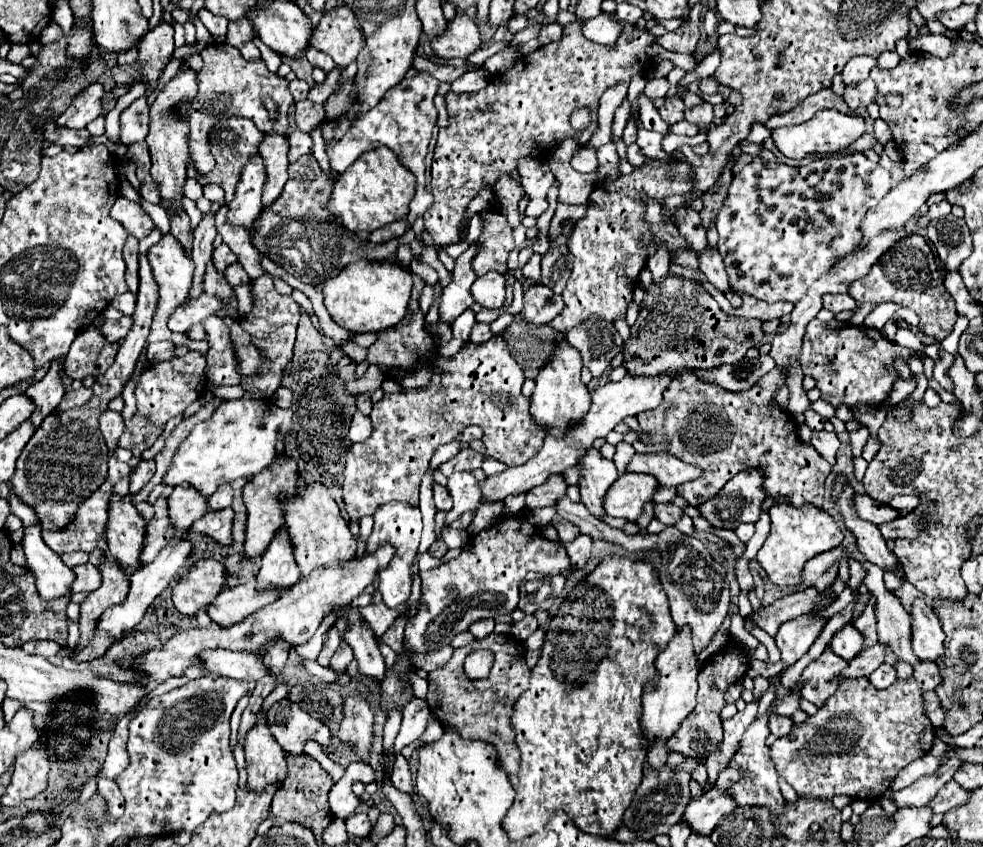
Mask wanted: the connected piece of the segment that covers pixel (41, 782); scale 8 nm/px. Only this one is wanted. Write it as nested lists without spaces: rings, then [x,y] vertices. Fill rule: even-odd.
[[[32,748],[18,756],[12,782],[2,796],[2,806],[20,806],[24,800],[40,794],[46,788],[48,770],[50,760],[42,748]]]

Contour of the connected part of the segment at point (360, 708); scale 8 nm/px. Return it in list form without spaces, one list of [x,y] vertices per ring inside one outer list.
[[[348,696],[344,700],[344,720],[340,732],[336,734],[340,742],[348,744],[364,764],[370,764],[372,756],[372,732],[374,732],[374,714],[366,700]]]

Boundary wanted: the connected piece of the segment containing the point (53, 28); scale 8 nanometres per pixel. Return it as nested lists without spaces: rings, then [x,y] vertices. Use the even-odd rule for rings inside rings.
[[[50,22],[44,30],[42,30],[42,34],[40,34],[40,42],[42,44],[50,44],[50,42],[56,42],[58,38],[62,36],[62,28],[56,24],[56,22]]]

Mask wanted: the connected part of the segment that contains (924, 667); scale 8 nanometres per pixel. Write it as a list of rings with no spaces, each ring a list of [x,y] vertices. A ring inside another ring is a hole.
[[[922,662],[914,668],[914,678],[918,680],[918,686],[922,692],[930,692],[936,690],[936,686],[940,686],[940,672],[938,672],[938,664],[936,662]]]

